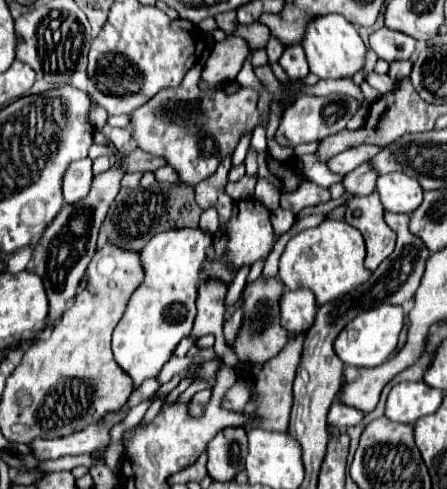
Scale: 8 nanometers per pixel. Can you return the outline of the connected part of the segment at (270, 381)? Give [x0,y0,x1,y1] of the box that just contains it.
[254,334,304,432]

